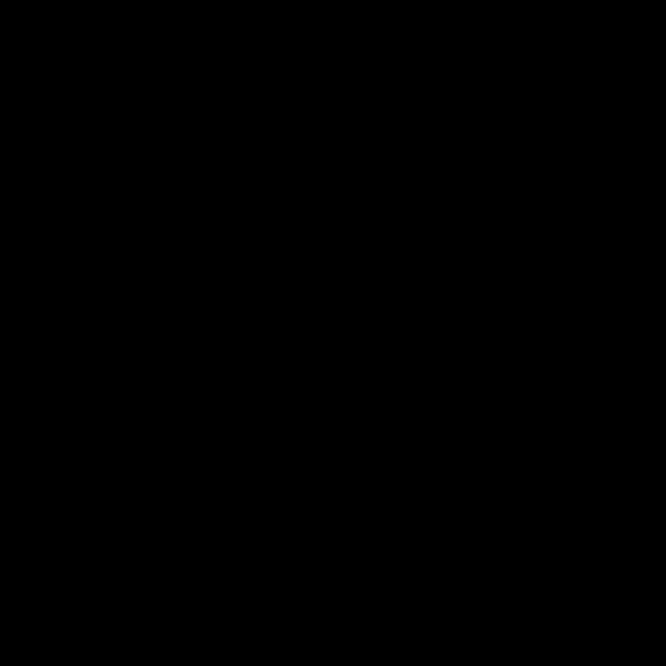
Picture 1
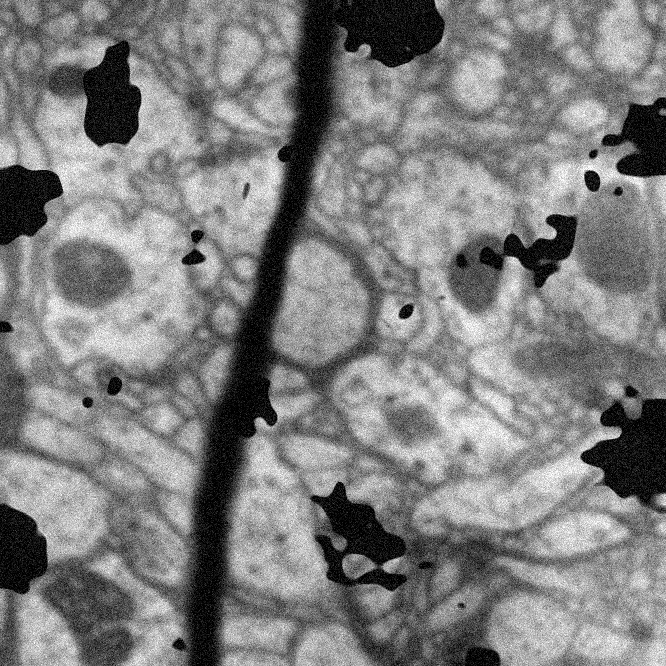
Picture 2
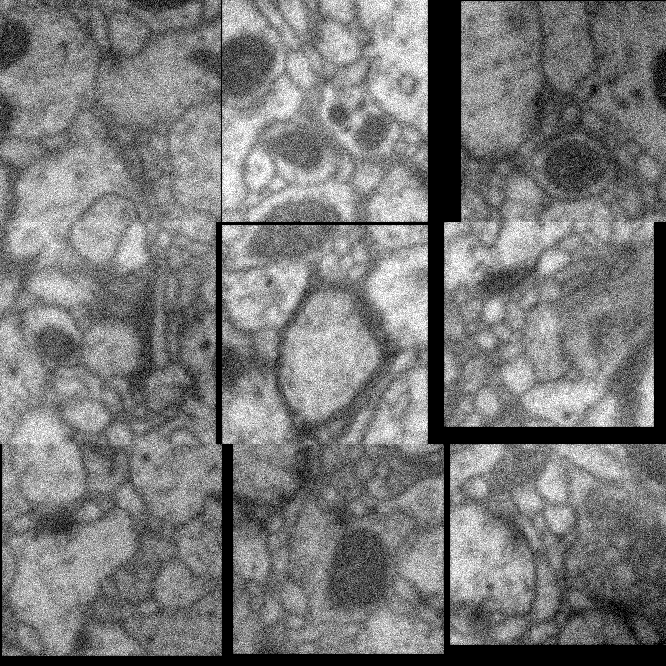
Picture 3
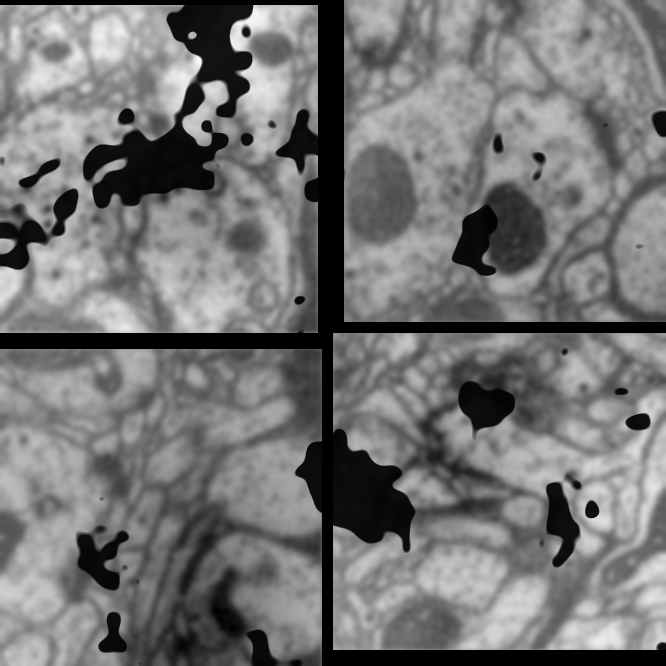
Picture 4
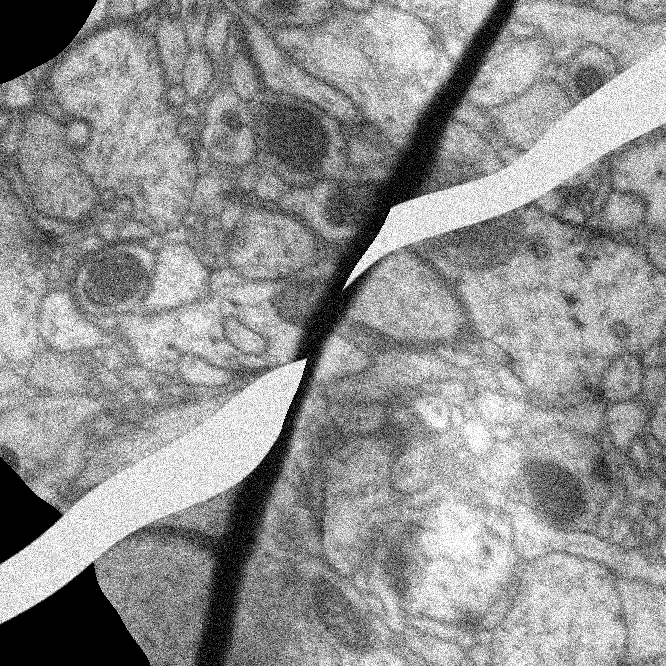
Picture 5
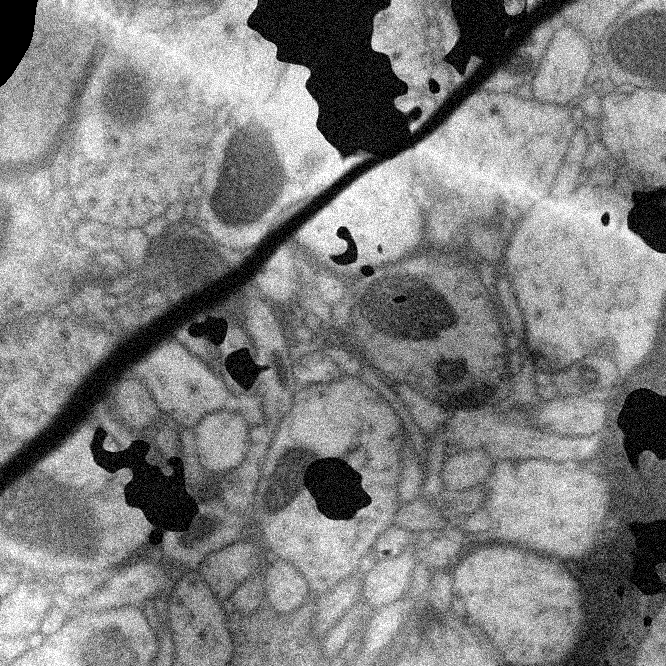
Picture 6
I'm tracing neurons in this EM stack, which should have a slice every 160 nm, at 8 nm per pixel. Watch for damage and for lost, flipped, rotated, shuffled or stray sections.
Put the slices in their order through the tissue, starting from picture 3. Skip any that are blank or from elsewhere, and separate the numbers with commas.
3, 5, 2, 4, 6

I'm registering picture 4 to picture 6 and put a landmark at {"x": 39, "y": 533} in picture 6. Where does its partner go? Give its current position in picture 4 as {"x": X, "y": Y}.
{"x": 447, "y": 644}

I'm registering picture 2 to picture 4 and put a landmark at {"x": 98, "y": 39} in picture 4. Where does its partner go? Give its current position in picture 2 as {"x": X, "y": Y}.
{"x": 257, "y": 77}

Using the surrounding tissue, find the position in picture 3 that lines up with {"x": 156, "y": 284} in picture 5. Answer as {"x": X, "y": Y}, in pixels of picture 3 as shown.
{"x": 551, "y": 188}

